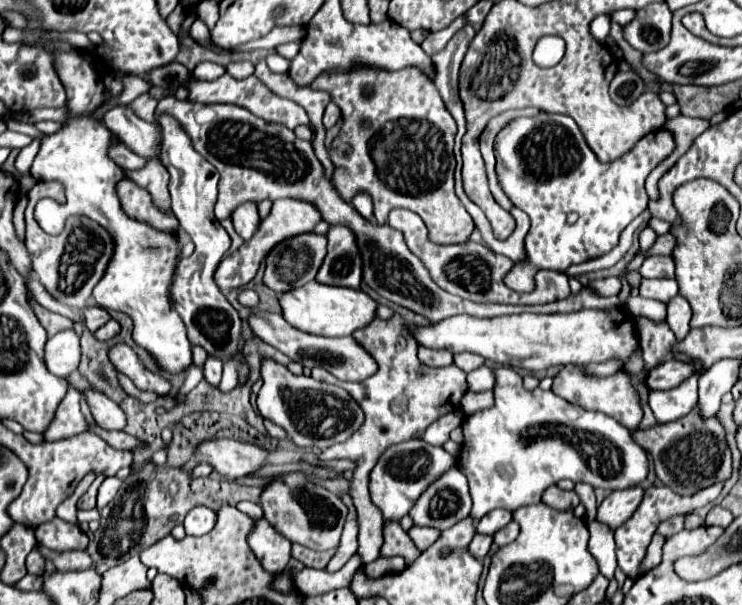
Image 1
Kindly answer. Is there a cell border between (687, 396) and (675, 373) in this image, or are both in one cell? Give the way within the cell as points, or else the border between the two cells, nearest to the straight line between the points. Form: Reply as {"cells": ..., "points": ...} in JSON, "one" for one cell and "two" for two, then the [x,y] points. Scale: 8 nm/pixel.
{"cells":"two","points":[[650,391],[666,391],[669,389],[673,389],[673,387],[677,387],[677,385],[680,385],[687,377],[690,377],[690,374],[699,373]]}

